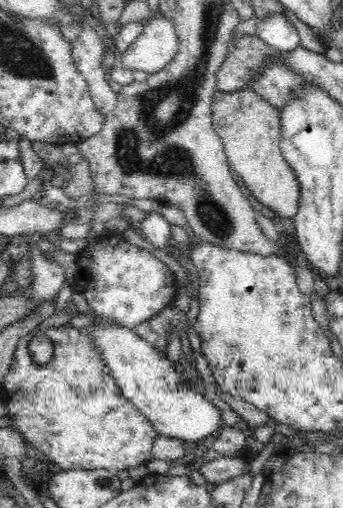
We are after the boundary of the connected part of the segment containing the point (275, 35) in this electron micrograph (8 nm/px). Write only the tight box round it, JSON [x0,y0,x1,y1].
[256,16,300,52]

